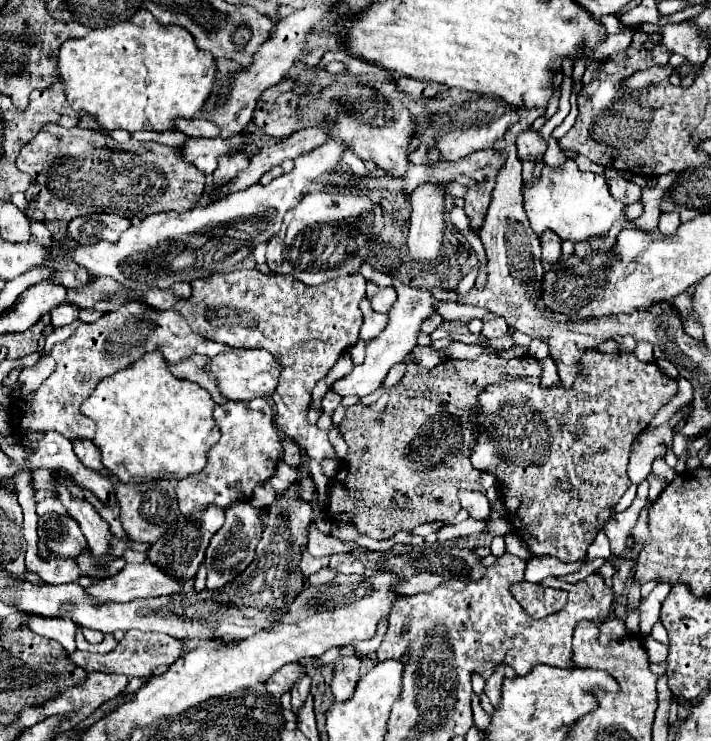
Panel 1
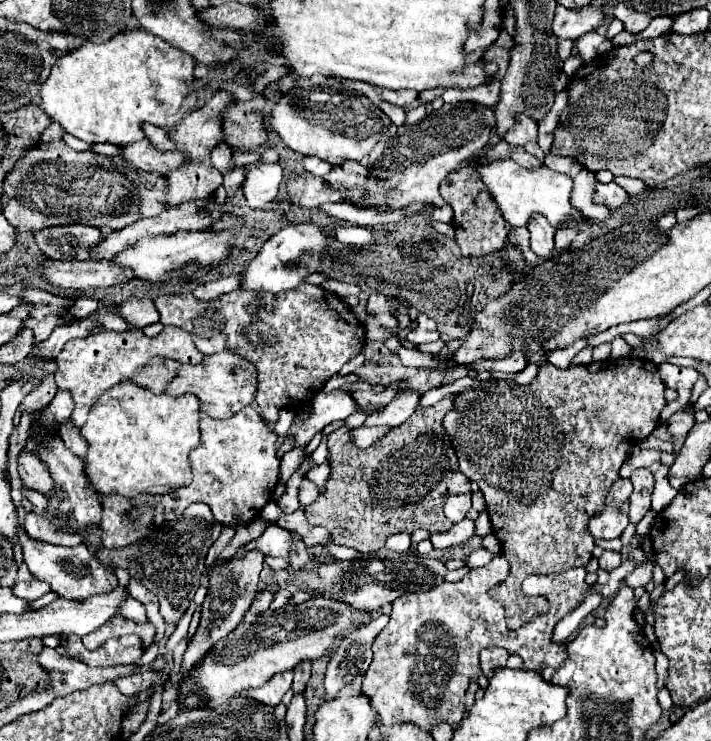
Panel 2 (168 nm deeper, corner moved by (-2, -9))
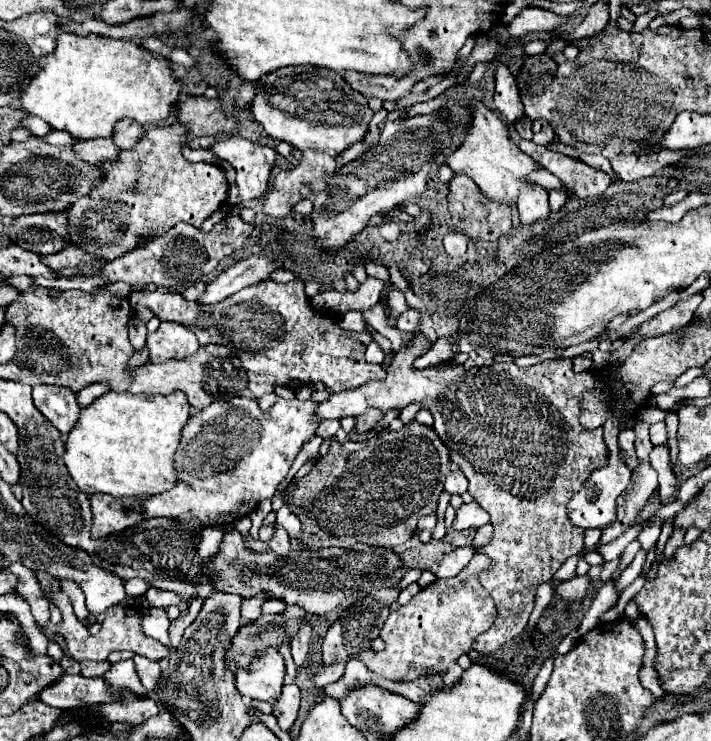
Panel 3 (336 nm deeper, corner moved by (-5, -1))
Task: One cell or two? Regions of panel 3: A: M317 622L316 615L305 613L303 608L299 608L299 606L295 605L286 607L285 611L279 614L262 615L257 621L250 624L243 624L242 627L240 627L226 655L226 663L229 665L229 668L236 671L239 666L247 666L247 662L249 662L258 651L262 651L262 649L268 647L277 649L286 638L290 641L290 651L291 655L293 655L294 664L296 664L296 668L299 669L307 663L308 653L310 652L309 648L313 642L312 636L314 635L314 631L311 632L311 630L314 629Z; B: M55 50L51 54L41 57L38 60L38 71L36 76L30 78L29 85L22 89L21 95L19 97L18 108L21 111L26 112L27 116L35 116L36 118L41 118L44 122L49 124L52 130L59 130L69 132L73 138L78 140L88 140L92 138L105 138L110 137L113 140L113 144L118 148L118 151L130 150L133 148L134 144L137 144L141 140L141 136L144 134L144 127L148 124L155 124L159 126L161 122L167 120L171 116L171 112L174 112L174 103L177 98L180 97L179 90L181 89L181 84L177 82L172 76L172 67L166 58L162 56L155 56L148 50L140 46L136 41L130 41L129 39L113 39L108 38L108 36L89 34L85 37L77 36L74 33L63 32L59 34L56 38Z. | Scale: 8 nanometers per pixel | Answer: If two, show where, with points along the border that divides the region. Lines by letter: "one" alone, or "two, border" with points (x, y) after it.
A: two, border (313, 626), (303, 618), (298, 623), (297, 632), (290, 641)
B: two, border (143, 127), (133, 119), (123, 118), (113, 125), (109, 133), (110, 136)

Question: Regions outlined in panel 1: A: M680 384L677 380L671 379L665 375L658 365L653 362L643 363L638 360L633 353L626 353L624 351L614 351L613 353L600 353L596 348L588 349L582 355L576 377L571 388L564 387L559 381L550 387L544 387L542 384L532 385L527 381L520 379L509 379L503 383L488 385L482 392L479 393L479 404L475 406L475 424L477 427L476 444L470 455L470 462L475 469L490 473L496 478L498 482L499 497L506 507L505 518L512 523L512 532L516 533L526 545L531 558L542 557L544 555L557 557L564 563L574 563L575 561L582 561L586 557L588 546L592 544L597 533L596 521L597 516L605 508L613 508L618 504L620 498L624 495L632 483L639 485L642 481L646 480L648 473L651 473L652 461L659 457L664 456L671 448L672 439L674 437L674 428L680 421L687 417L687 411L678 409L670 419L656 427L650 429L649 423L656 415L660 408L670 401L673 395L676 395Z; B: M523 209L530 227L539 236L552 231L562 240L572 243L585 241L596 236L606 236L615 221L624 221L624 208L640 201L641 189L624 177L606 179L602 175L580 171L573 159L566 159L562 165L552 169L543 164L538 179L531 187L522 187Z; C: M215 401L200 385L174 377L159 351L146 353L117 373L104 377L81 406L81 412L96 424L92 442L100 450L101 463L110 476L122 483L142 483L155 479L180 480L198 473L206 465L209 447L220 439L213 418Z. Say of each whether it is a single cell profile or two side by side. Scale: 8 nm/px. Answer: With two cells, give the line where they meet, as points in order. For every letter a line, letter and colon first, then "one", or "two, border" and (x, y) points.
A: two, border (648, 428), (630, 446), (626, 476), (631, 483)
B: two, border (607, 179), (608, 190), (624, 206)
C: one

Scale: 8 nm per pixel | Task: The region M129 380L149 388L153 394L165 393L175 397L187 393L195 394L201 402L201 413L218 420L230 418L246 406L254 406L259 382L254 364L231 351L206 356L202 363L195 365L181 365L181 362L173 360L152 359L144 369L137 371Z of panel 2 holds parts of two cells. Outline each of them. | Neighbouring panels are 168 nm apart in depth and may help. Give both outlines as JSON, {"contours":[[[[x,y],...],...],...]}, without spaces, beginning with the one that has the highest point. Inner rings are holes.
{"contours":[[[[222,351],[206,356],[200,364],[181,365],[177,376],[174,376],[165,394],[182,396],[187,393],[195,394],[200,399],[203,415],[209,418],[224,420],[242,411],[246,406],[254,406],[258,391],[258,372],[254,364],[246,358],[231,351]]],[[[152,359],[144,369],[137,371],[129,380],[149,388],[153,394],[165,393],[174,376],[177,376],[181,362],[173,360]]]]}

